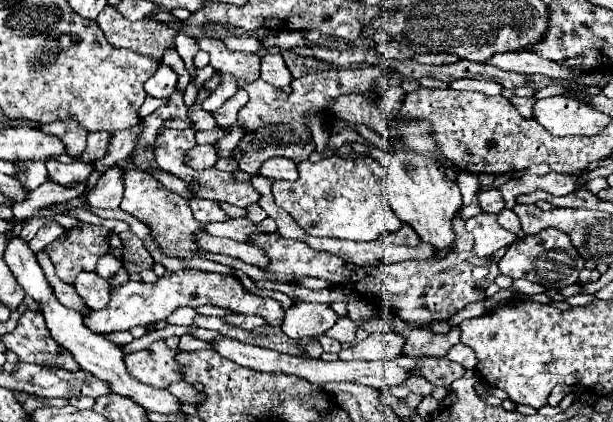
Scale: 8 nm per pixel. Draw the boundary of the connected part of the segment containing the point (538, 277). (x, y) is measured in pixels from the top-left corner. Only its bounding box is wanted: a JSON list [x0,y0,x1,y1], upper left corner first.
[498,228,584,288]

